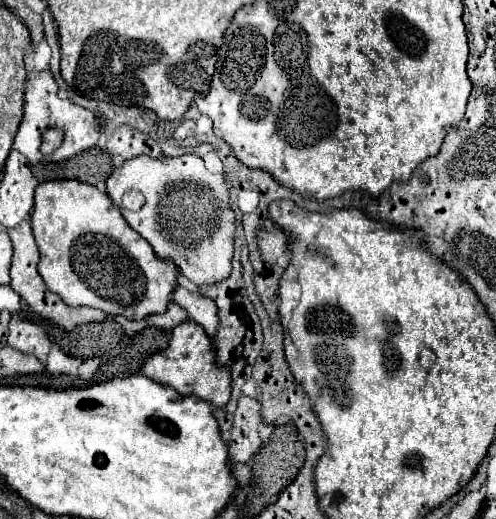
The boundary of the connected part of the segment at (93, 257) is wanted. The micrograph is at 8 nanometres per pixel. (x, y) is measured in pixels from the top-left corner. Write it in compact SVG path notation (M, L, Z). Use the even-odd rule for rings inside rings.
M78 180L38 184L32 234L40 252L38 272L46 286L68 306L90 306L108 316L122 314L128 320L142 320L166 310L176 286L176 264L160 260L150 244L120 216L112 200L96 186ZM74 222L78 222L78 230Z

